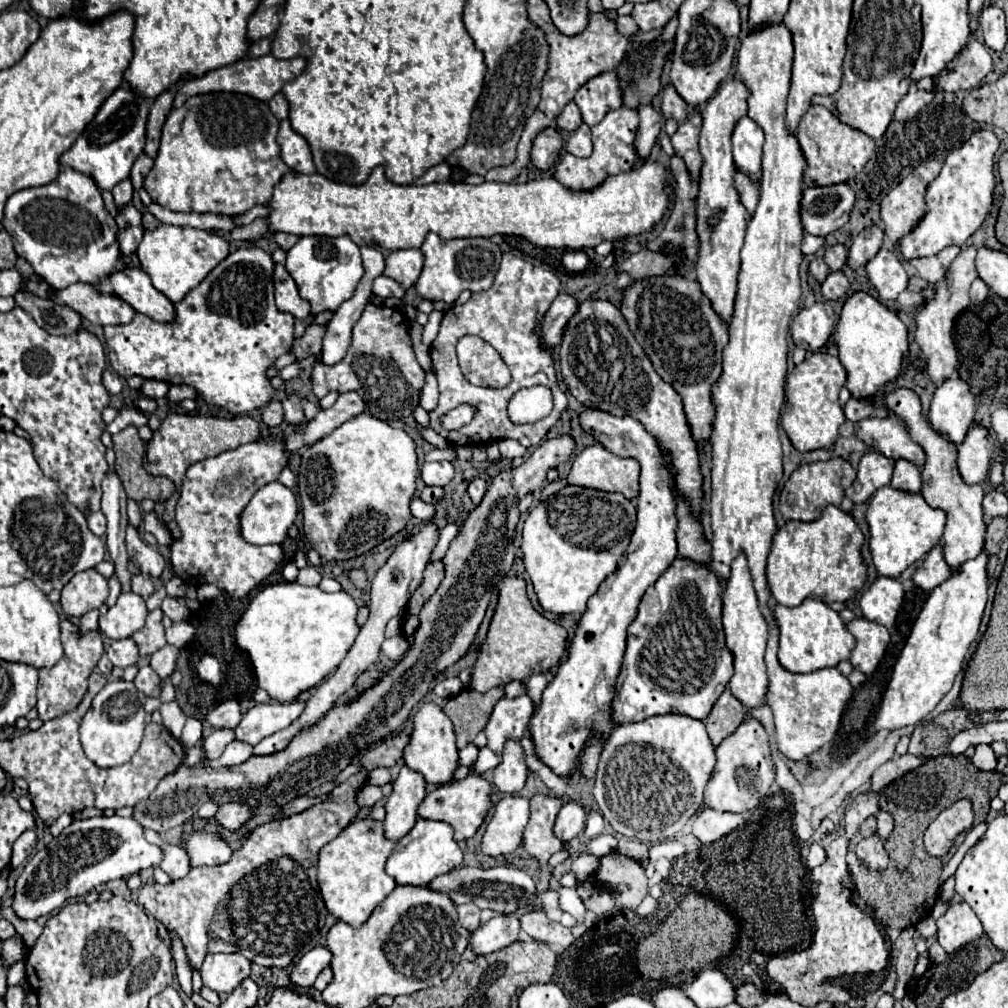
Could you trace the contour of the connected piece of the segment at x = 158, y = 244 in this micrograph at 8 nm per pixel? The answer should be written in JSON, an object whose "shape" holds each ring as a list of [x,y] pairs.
{"shape":[[[160,225],[154,231],[146,231],[138,245],[138,259],[142,269],[154,281],[154,287],[170,301],[180,301],[190,289],[194,289],[220,261],[230,253],[230,241],[212,231],[200,231],[190,227]]]}

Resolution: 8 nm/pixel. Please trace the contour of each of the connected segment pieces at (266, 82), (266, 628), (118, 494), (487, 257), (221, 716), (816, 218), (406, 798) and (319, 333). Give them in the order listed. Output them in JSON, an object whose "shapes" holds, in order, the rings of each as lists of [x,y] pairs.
{"shapes":[[[[264,55],[264,57],[258,57],[258,59],[240,59],[240,61],[232,63],[232,65],[224,65],[224,67],[218,67],[214,71],[208,71],[206,75],[196,77],[192,81],[184,81],[178,87],[178,93],[176,93],[176,99],[174,99],[174,107],[182,105],[192,95],[216,93],[216,91],[244,93],[244,95],[250,95],[250,97],[254,97],[258,101],[268,103],[282,89],[282,85],[292,81],[294,77],[298,77],[304,71],[304,67],[306,67],[306,61],[302,61],[300,57],[290,59],[290,61],[280,61],[280,59],[272,57],[272,55]]],[[[276,583],[264,587],[236,623],[236,645],[252,661],[256,683],[270,699],[294,701],[306,689],[318,685],[336,671],[352,647],[356,627],[356,603],[344,593],[324,593],[300,583]]],[[[108,471],[102,481],[102,513],[108,519],[106,543],[110,557],[116,565],[116,575],[122,581],[122,591],[130,591],[130,573],[128,573],[128,553],[124,547],[124,529],[128,523],[126,517],[126,493],[122,481],[114,471]]],[[[428,235],[424,245],[420,247],[424,253],[424,269],[416,281],[416,291],[420,297],[430,301],[446,301],[454,303],[462,291],[488,291],[494,283],[494,267],[498,273],[502,251],[496,243],[492,243],[488,237],[470,237],[470,239],[450,239],[442,241],[438,235]]],[[[224,701],[206,715],[206,721],[216,729],[222,729],[222,727],[236,729],[242,717],[244,717],[244,711],[238,701]]],[[[830,185],[826,189],[804,189],[800,201],[800,221],[804,233],[826,237],[840,229],[854,205],[854,191],[842,185]]],[[[406,765],[394,781],[392,795],[386,801],[384,837],[390,841],[400,841],[418,819],[418,805],[426,797],[426,781],[420,773],[414,773]]],[[[308,325],[306,333],[294,341],[292,351],[298,359],[304,359],[308,355],[320,355],[322,353],[322,339],[326,335],[326,325]]]]}

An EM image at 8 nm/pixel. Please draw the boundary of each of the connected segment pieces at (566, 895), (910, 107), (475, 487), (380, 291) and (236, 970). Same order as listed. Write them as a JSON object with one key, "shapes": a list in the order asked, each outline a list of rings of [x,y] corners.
{"shapes":[[[[560,887],[556,889],[558,891],[558,903],[560,903],[560,909],[562,911],[568,911],[576,917],[578,923],[584,921],[584,915],[586,915],[586,907],[582,905],[578,893],[574,887]]],[[[912,85],[910,91],[898,101],[896,111],[894,111],[894,121],[904,123],[904,121],[914,119],[918,115],[918,111],[932,101],[932,97],[934,97],[934,91],[918,91]]],[[[474,477],[470,483],[468,483],[468,495],[470,495],[470,499],[478,505],[480,501],[482,501],[482,497],[484,497],[484,493],[486,493],[486,481],[482,479],[482,477]]],[[[380,275],[374,281],[374,295],[378,295],[380,299],[388,299],[388,297],[398,297],[404,299],[406,297],[406,289],[402,285],[398,285],[394,279]]],[[[208,953],[200,975],[202,983],[216,993],[232,993],[248,975],[252,963],[240,953]]]]}

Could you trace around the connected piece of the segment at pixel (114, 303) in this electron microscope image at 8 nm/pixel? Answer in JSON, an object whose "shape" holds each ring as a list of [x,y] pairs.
{"shape":[[[74,283],[62,291],[54,291],[52,299],[62,305],[70,305],[86,321],[102,327],[130,323],[136,313],[120,297],[100,295],[94,289],[94,285],[88,285],[88,283]]]}

